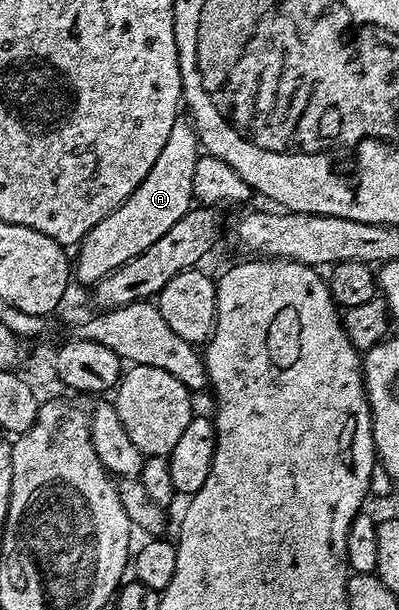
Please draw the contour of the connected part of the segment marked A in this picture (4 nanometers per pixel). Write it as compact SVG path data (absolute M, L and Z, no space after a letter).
M180 114L172 126L172 134L168 138L168 142L164 142L164 150L160 150L160 158L156 158L156 162L152 162L152 170L148 170L144 182L140 182L140 186L136 186L136 190L132 190L130 197L116 210L112 210L112 214L108 214L100 222L96 222L96 226L92 226L92 230L88 230L82 243L77 245L78 260L76 256L76 263L72 268L77 283L79 280L80 283L87 284L87 286L97 284L112 270L124 266L124 262L144 254L144 250L148 250L148 246L152 246L152 242L159 240L163 234L168 234L168 230L172 230L172 226L176 226L176 222L180 222L180 218L190 211L194 202L191 194L192 179L199 155L200 141L193 121L187 115Z

